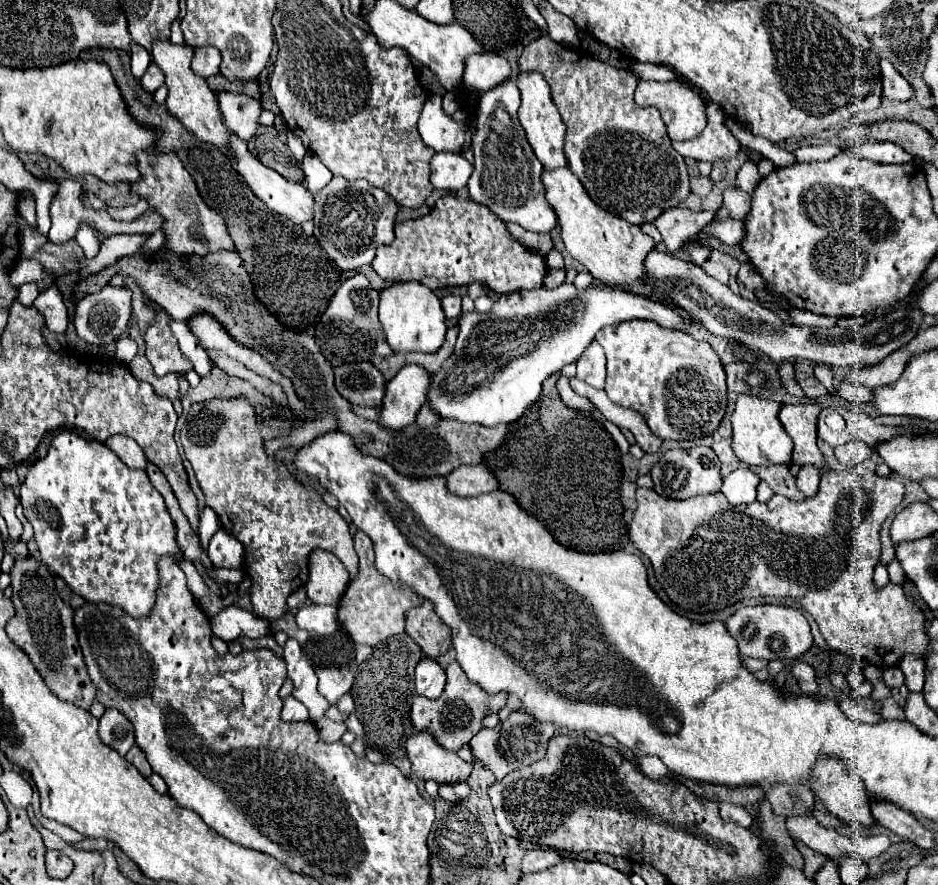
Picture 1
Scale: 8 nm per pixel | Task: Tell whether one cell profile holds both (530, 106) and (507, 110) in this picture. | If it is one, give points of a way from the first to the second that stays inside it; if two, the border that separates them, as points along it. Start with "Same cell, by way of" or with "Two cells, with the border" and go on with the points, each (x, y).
Two cells, with the border (517, 79), (517, 87), (521, 92), (521, 106), (519, 107), (518, 118), (525, 130), (527, 141), (529, 141), (534, 154), (539, 160)

